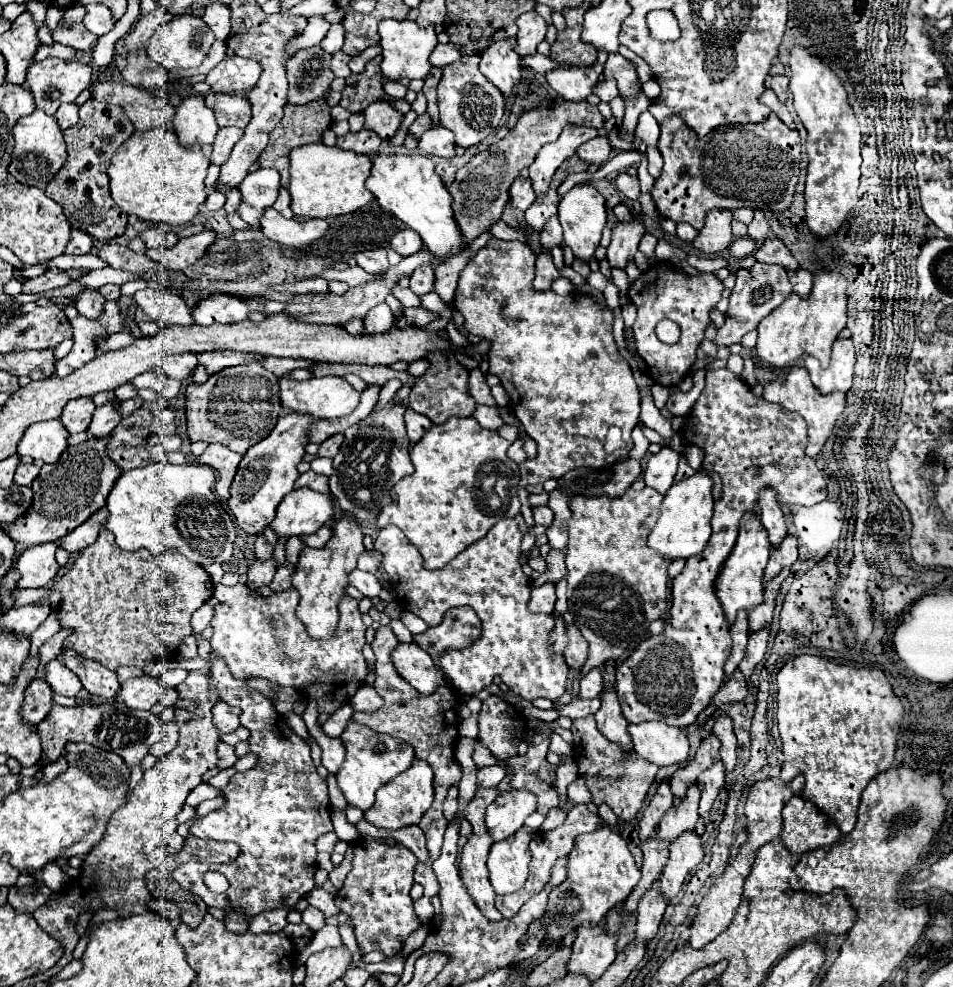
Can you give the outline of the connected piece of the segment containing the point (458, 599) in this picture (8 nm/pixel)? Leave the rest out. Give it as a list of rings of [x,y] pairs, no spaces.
[[[501,519],[483,539],[461,551],[457,559],[439,571],[427,571],[423,567],[417,547],[407,541],[399,527],[387,525],[375,539],[375,551],[383,557],[381,565],[391,579],[401,609],[415,613],[429,627],[439,625],[447,609],[461,605],[471,607],[481,619],[481,637],[475,643],[461,649],[447,649],[439,657],[439,667],[459,693],[473,695],[491,685],[495,675],[527,701],[539,697],[555,701],[567,687],[569,667],[561,655],[551,651],[551,627],[555,627],[555,617],[527,609],[531,585],[519,563],[521,537],[523,533],[515,519]]]

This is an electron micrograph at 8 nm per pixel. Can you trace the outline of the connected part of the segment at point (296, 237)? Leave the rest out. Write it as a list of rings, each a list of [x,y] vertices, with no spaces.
[[[267,207],[261,219],[263,235],[285,247],[305,247],[323,237],[327,229],[329,225],[325,223],[325,219],[309,219],[309,221],[285,219],[273,207]]]

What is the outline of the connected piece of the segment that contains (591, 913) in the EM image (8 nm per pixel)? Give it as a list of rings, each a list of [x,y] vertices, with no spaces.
[[[599,827],[593,833],[579,835],[573,851],[569,853],[569,877],[563,885],[555,887],[549,895],[549,911],[561,911],[561,913],[549,913],[549,933],[547,939],[563,937],[571,931],[571,927],[577,927],[585,921],[591,925],[601,923],[601,919],[607,915],[607,911],[615,905],[621,905],[633,887],[641,879],[641,871],[635,865],[635,859],[627,847],[627,841],[613,831],[611,827]]]

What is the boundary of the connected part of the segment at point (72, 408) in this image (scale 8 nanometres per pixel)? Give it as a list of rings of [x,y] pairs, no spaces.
[[[81,397],[75,399],[71,403],[67,403],[61,411],[61,423],[63,427],[67,427],[69,433],[81,433],[87,431],[89,423],[91,423],[91,415],[93,415],[95,403],[91,397]]]

